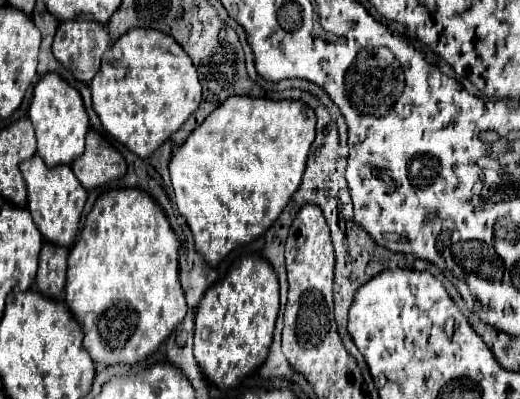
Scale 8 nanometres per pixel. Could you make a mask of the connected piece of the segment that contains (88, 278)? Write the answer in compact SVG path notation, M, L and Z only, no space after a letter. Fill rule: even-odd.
M111 189L103 193L85 219L85 227L69 253L65 303L85 333L85 347L91 359L105 365L133 365L151 355L169 331L181 323L187 313L185 293L179 283L179 247L167 217L155 201L139 189Z

